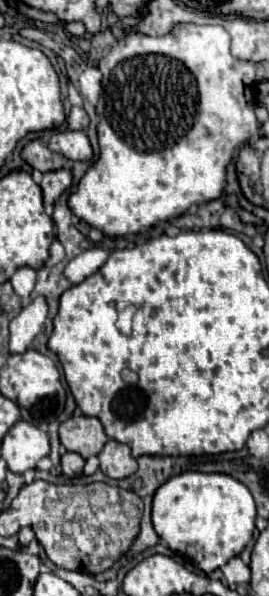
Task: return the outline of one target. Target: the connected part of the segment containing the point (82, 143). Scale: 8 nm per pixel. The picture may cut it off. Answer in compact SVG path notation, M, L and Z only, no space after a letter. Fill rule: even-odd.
M57 131L49 139L49 149L65 155L69 161L91 161L93 157L85 131Z

